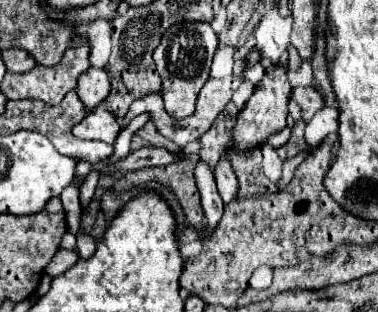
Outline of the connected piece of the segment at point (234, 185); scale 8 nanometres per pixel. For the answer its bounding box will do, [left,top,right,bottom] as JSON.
[214,157,238,203]

